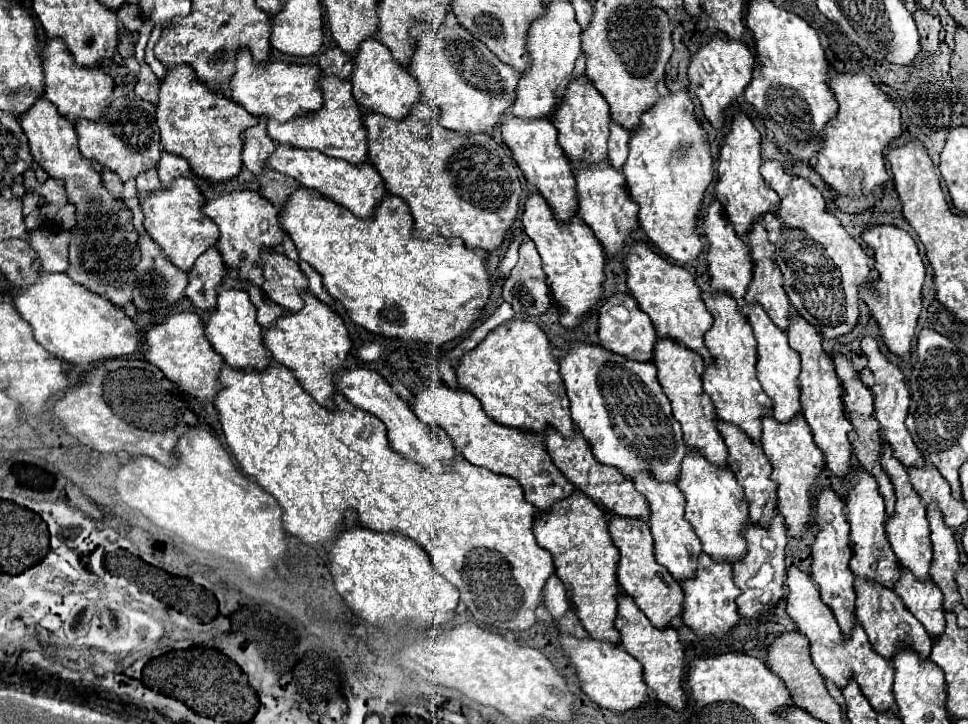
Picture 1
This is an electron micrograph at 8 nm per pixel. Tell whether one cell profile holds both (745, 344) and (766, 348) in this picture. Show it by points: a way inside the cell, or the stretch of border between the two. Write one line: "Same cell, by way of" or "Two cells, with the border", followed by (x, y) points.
Two cells, with the border (745, 310), (749, 324), (751, 324), (753, 329), (753, 336), (757, 341), (757, 380), (761, 383), (765, 394), (772, 400), (771, 413)

